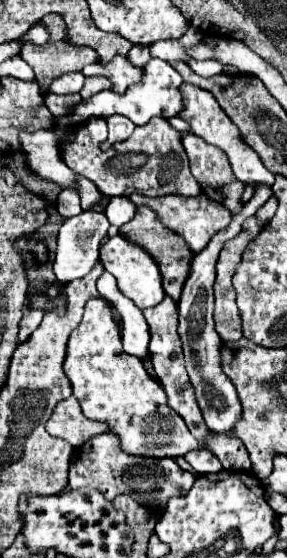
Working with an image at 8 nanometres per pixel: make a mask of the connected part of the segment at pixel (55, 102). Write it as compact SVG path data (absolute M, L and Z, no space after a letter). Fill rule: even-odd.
M45 94L45 106L51 110L55 120L61 120L71 114L71 106L77 106L81 102L79 94L71 96L57 96L57 94Z

